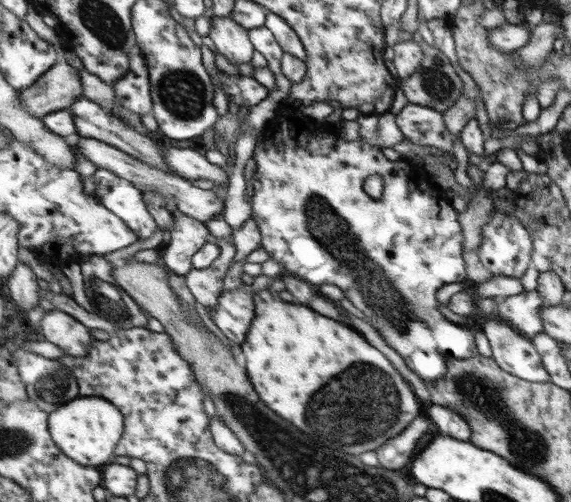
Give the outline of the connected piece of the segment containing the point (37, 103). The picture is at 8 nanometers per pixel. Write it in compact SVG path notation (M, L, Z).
M61 56L54 69L30 89L19 93L21 105L37 117L45 118L50 113L71 108L85 94L83 79L77 67Z

